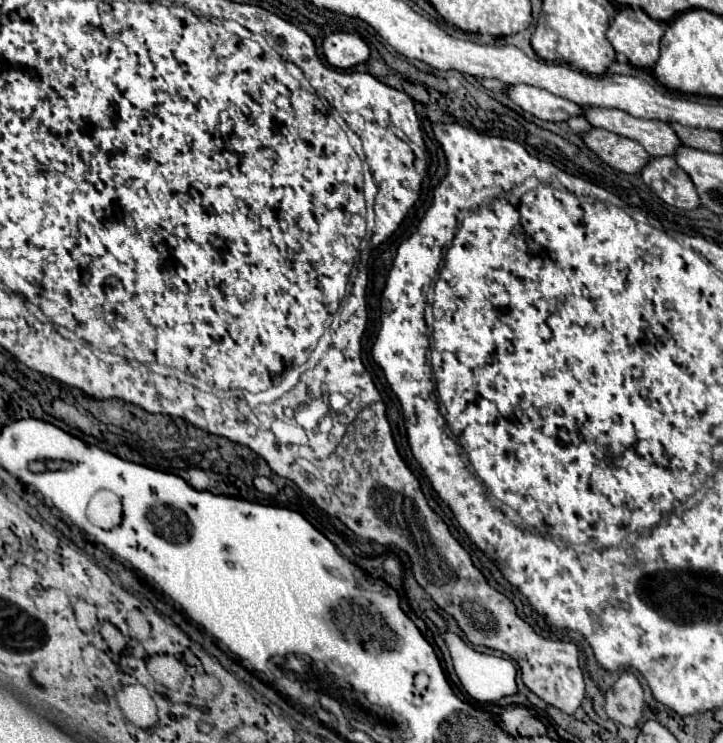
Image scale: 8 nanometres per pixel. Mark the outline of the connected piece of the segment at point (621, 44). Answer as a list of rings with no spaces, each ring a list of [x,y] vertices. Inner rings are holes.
[[[623,7],[607,29],[607,39],[617,53],[627,55],[629,63],[651,71],[659,59],[659,41],[663,27],[659,21],[647,17],[643,9]]]

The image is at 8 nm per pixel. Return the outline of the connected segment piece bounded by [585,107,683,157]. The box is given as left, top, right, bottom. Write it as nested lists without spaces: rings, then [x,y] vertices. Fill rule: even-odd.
[[[587,107],[585,117],[593,127],[603,127],[627,139],[633,139],[645,147],[651,157],[675,155],[683,145],[671,125],[663,121],[647,121],[631,117],[621,109],[591,109]]]

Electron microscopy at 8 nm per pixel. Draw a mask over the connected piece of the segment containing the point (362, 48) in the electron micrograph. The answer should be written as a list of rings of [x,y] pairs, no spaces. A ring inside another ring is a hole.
[[[331,33],[323,39],[323,53],[327,63],[337,69],[351,69],[369,59],[369,47],[353,33]]]

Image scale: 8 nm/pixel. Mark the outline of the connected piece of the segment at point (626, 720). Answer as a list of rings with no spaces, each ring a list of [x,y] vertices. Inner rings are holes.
[[[625,671],[605,693],[605,711],[625,727],[639,725],[643,719],[643,689],[633,673]]]

